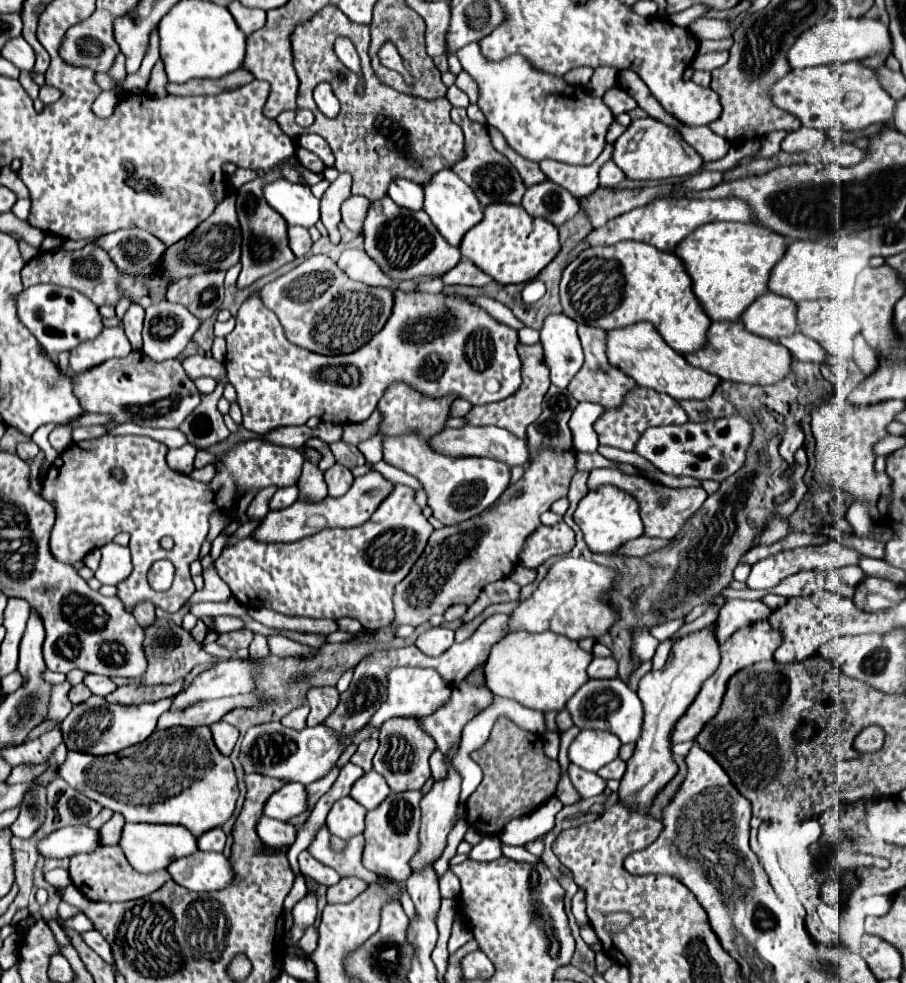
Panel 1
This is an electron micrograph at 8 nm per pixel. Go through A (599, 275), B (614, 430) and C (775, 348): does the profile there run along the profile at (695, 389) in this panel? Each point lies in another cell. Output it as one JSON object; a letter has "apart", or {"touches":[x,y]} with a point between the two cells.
{"A":{"touches":[657,331]},"B":{"touches":[660,392]},"C":{"touches":[702,368]}}

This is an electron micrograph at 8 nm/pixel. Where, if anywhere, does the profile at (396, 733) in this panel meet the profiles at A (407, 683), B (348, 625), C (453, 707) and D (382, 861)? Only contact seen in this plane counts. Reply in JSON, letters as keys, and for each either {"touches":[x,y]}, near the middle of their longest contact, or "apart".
{"A":{"touches":[395,718]},"B":"apart","C":{"touches":[426,733]},"D":{"touches":[405,790]}}

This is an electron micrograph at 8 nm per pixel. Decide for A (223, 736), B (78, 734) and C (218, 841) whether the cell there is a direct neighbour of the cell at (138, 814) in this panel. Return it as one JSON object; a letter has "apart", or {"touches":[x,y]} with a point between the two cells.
{"A":{"touches":[215,744]},"B":{"touches":[115,752]},"C":{"touches":[209,830]}}

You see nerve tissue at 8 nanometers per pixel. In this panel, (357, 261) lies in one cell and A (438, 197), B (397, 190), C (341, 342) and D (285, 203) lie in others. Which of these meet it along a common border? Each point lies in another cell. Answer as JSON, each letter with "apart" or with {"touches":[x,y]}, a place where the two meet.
{"A":"apart","B":"apart","C":{"touches":[360,281]},"D":"apart"}

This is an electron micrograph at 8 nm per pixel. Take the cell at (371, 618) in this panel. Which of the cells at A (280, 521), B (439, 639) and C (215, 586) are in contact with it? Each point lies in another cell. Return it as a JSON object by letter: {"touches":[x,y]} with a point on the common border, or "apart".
{"A":{"touches":[328,527]},"B":"apart","C":{"touches":[223,581]}}

